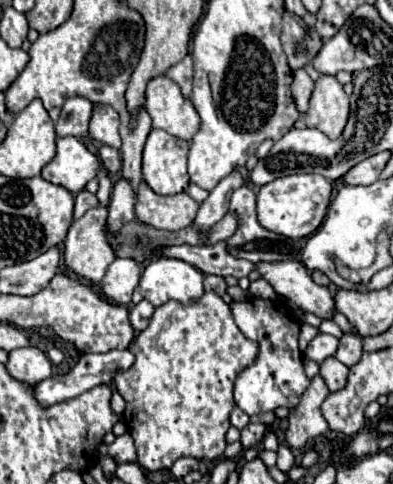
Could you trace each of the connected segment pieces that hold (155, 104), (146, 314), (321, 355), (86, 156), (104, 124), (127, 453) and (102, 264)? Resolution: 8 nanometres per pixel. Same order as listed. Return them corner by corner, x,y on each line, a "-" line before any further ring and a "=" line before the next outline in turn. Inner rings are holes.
156,76
148,82
144,108
152,116
152,128
166,130
182,140
192,140
198,132
198,112
168,76
=
142,300
140,304
132,306
130,308
130,324
132,324
132,328
136,332
142,332
148,326
148,322
150,322
152,312
154,312
154,306
148,300
=
318,334
318,336
308,344
308,348
306,348
304,354
306,354
306,358
310,358
310,360
314,360
314,362
320,364
322,360
334,356
336,350
338,350
338,338
330,336
330,334
=
66,136
56,140
56,156
42,168
42,178
76,194
96,176
98,168
98,156
94,156
78,138
=
108,104
94,106
90,130
88,130
92,140
98,140
100,144
106,144
112,148
120,148
118,126
120,126
120,116
112,106
108,106
=
126,432
122,436
118,436
112,444
100,444
98,448
98,454
100,458
102,456
110,456
116,464
122,464
122,462
134,462
136,460
136,446
134,446
134,440
132,436
=
96,206
92,210
88,210
80,220
76,220
70,230
68,230
68,236
66,236
66,242
64,242
64,264
68,268
70,274
76,274
92,284
98,284
104,274
106,274
106,268
114,262
114,252
104,236
104,224
106,224
106,218
108,218
108,208
102,208
102,206

